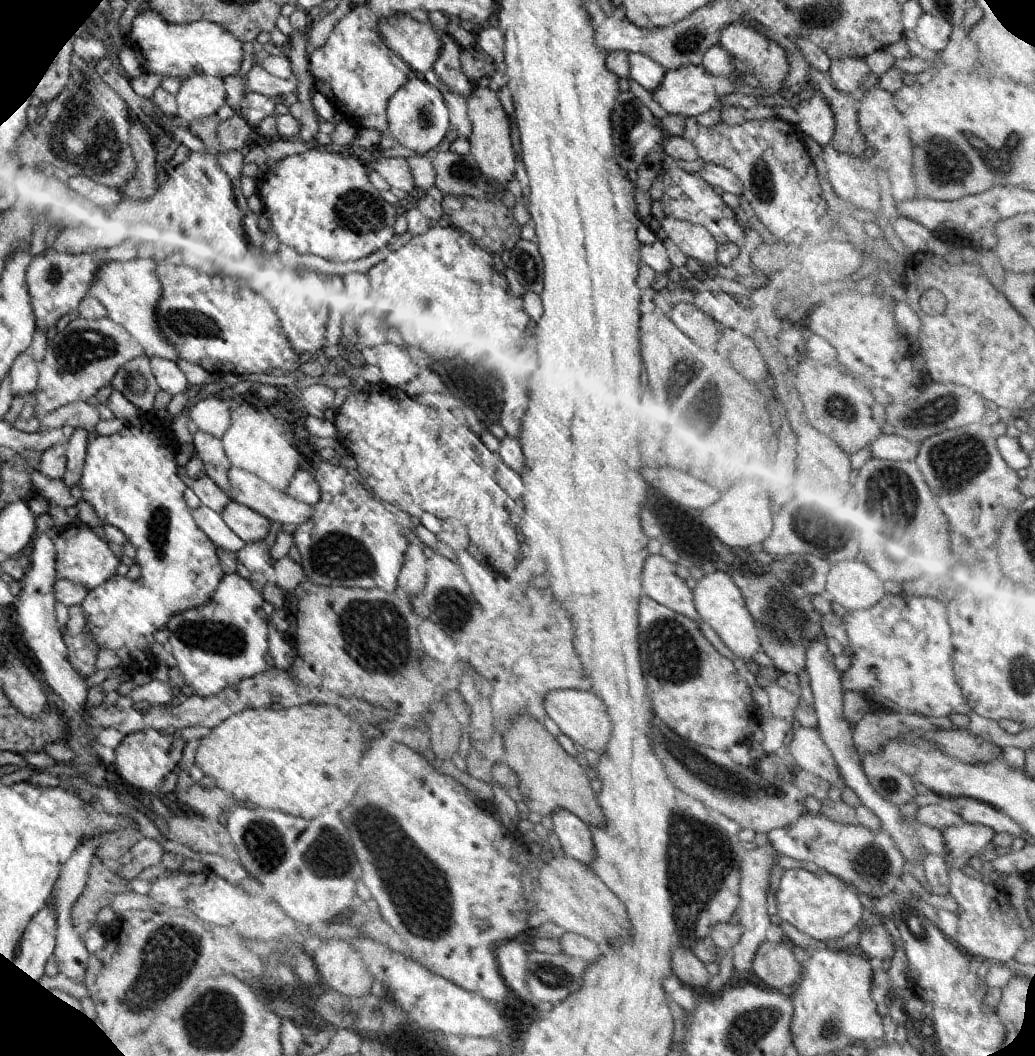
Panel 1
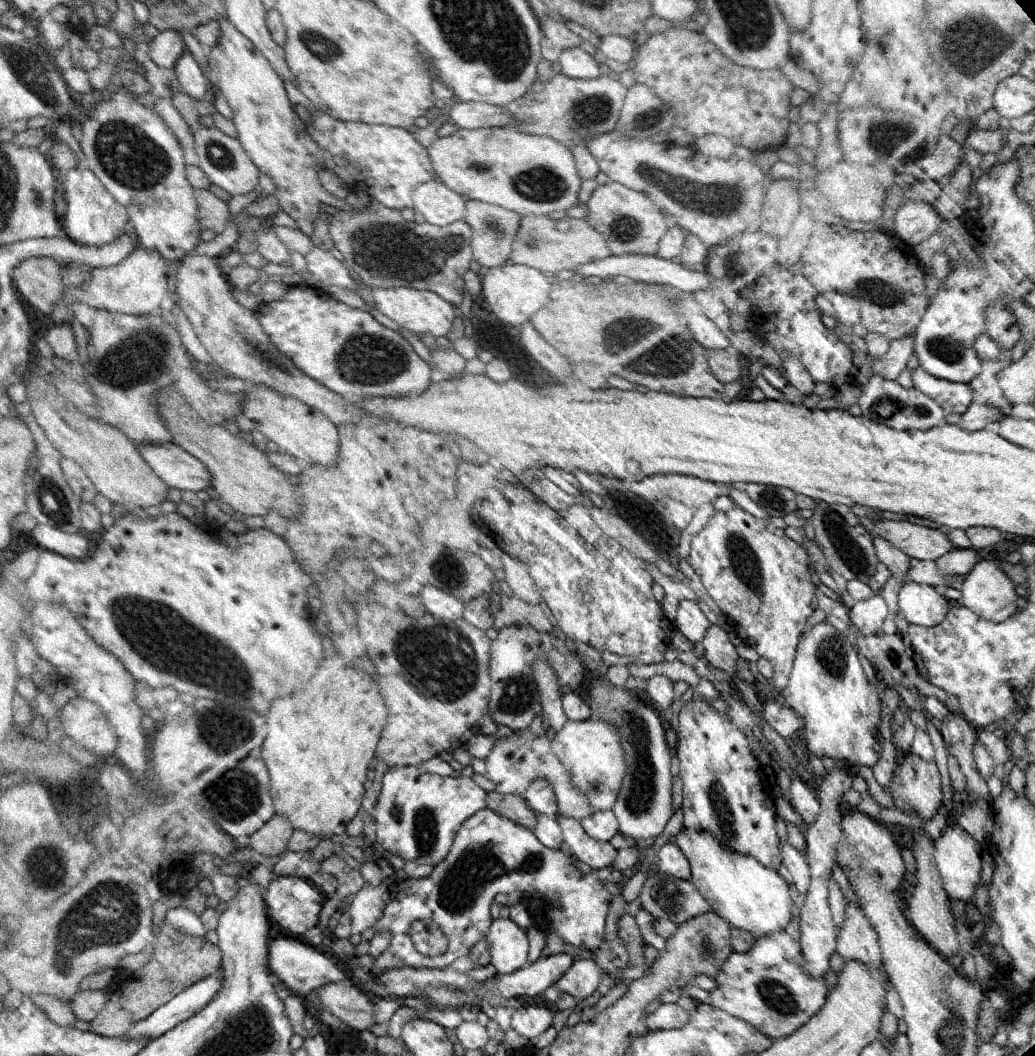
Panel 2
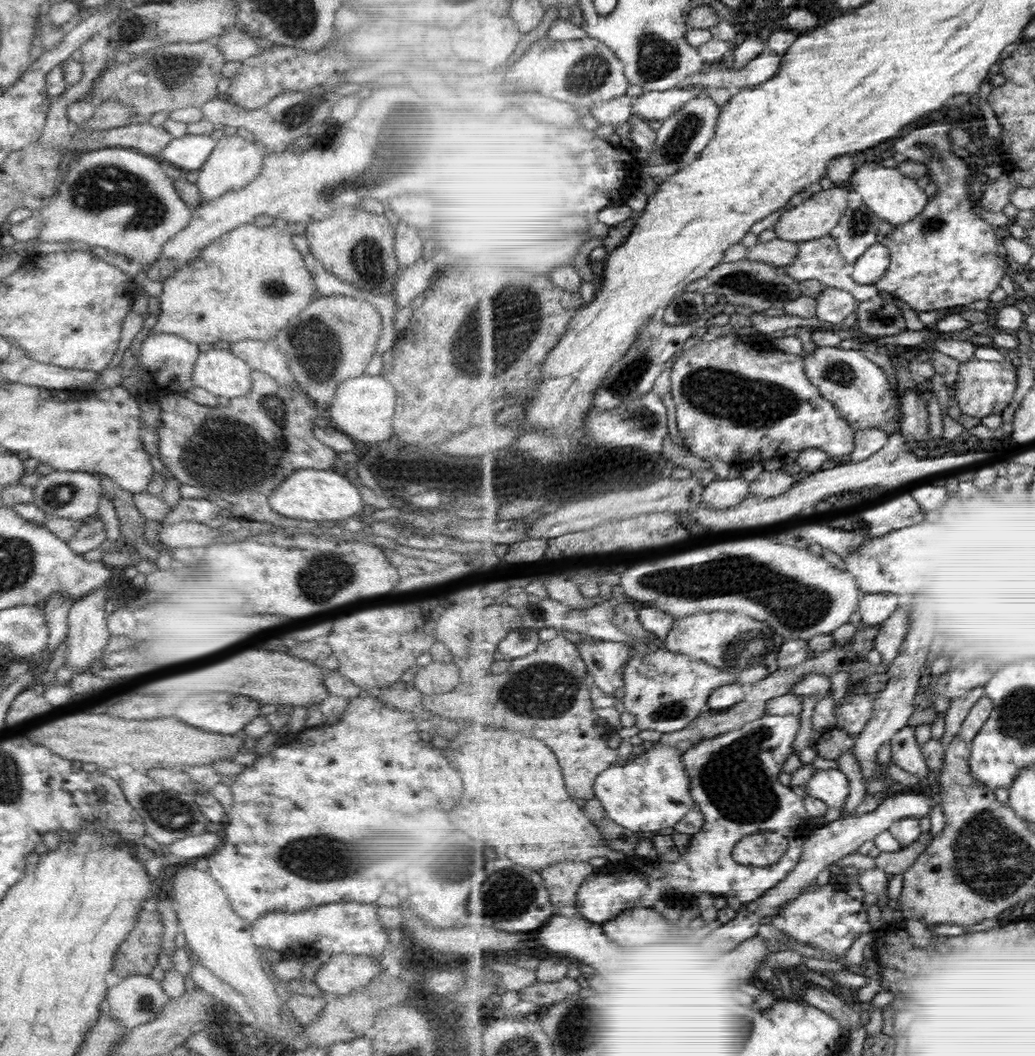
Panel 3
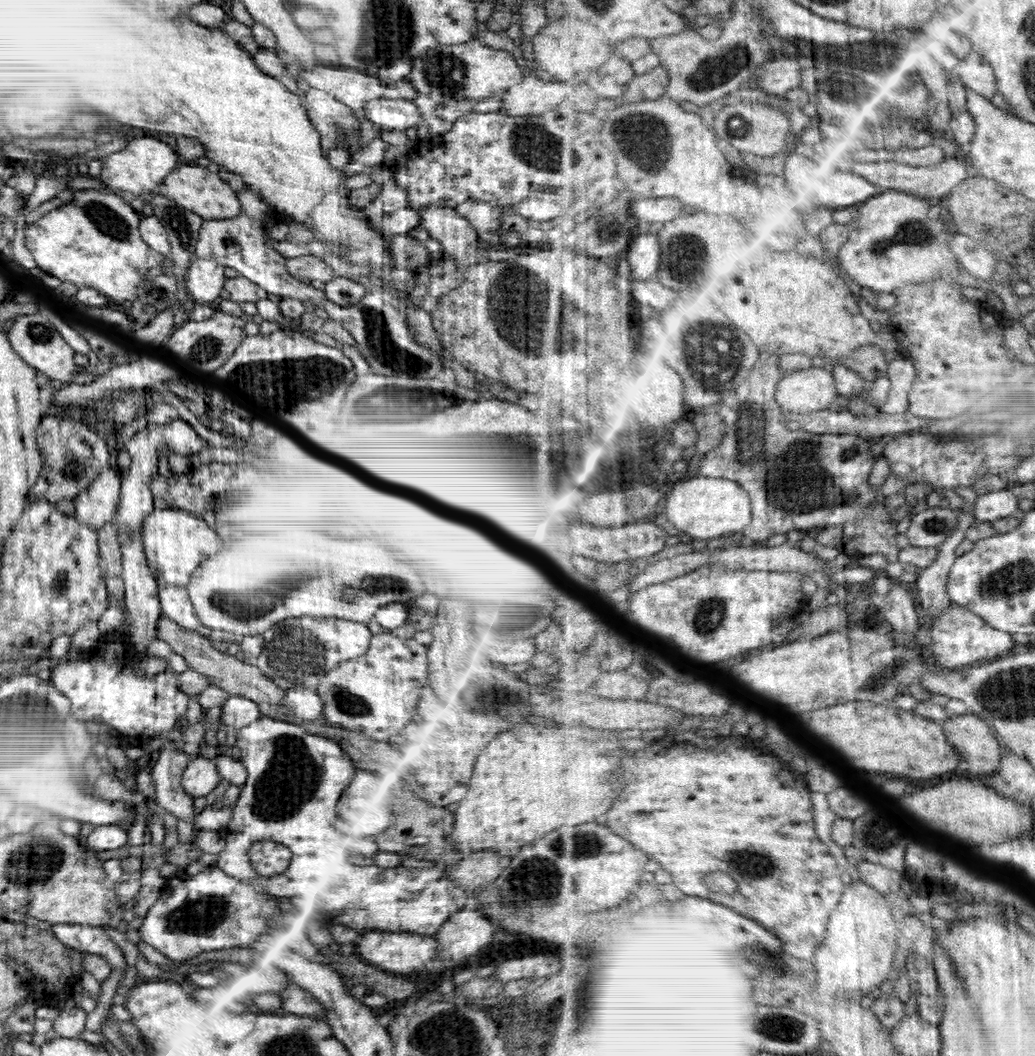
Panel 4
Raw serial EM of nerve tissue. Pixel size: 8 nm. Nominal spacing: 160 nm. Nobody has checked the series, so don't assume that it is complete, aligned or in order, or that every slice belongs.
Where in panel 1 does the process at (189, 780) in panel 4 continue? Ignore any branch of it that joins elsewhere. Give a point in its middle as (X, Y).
(81, 556)

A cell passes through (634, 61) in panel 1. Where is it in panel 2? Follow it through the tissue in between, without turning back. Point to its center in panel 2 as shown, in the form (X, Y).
(956, 399)

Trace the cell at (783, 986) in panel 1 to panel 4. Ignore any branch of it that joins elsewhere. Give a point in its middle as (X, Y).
(978, 749)

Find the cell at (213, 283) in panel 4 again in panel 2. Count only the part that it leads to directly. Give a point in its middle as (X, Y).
(867, 619)

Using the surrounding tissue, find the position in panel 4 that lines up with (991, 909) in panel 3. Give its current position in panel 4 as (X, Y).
(15, 908)

